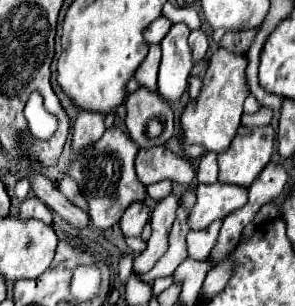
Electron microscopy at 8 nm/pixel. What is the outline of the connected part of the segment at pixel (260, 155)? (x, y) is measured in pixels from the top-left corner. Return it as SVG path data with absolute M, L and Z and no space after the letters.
M240 125L230 147L218 155L218 181L250 187L274 151L274 129Z

